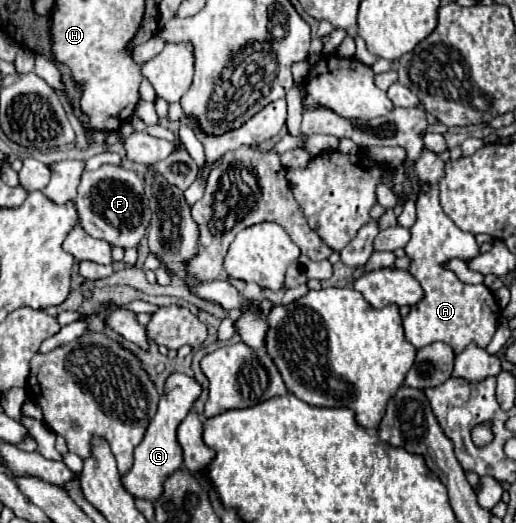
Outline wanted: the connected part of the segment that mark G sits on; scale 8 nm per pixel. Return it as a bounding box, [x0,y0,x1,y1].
[121,372,201,500]

